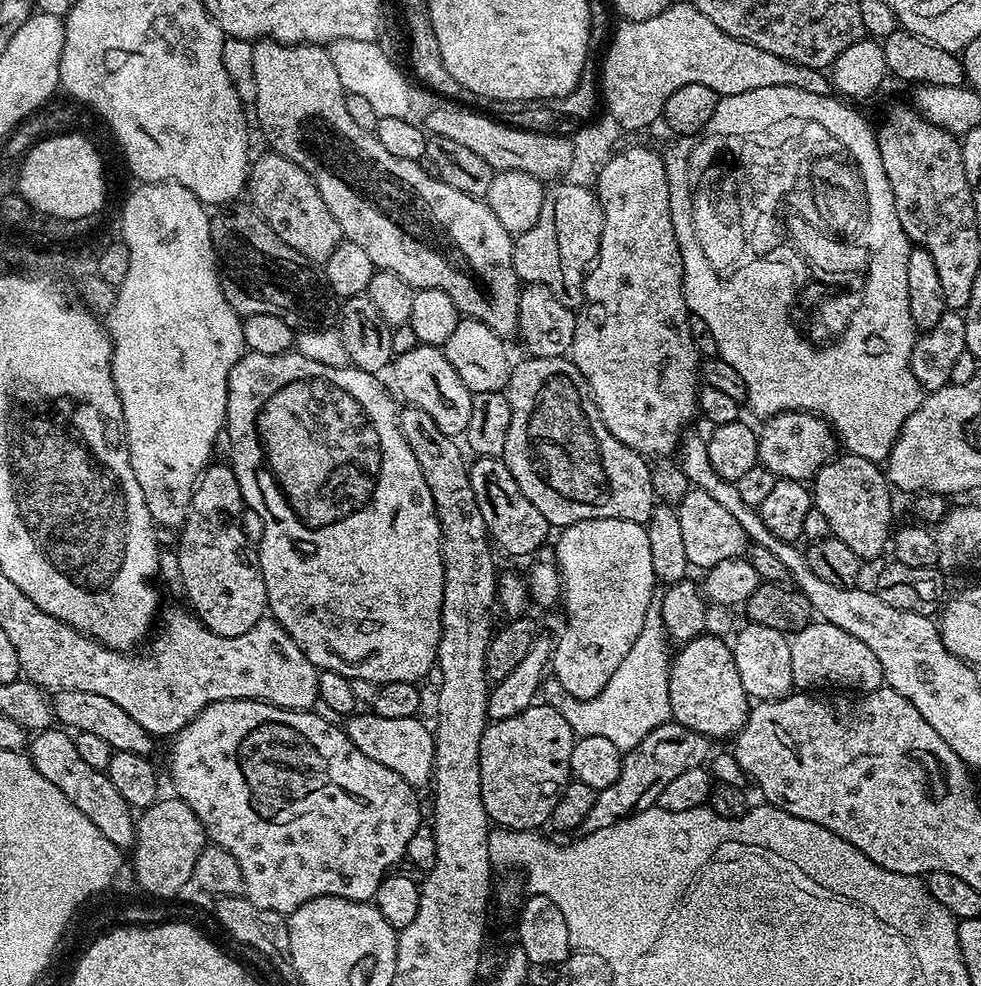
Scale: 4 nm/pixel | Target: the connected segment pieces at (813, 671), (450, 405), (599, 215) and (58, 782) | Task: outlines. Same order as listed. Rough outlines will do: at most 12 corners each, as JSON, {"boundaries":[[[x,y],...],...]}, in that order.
{"boundaries":[[[823,620],[791,639],[800,690],[883,687],[884,672],[858,638]],[[439,347],[390,365],[391,387],[442,434],[467,433],[474,394]],[[556,182],[512,245],[516,279],[584,307],[600,197]],[[37,731],[26,755],[118,850],[134,812],[72,736]]]}

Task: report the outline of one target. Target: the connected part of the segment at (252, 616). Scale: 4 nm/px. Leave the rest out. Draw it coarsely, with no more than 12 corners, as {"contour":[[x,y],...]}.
{"contour":[[200,473],[175,549],[191,611],[238,638],[270,588],[240,557],[240,487]]}

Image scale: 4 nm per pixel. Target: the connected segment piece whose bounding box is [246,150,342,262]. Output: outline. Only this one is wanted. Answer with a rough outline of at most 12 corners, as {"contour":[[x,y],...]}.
{"contour":[[290,158],[250,164],[251,207],[309,262],[342,233],[322,194]]}

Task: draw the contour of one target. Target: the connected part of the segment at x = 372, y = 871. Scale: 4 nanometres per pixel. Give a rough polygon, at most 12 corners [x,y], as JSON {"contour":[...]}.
{"contour":[[216,700],[175,795],[290,914],[371,901],[413,789],[316,710]]}

